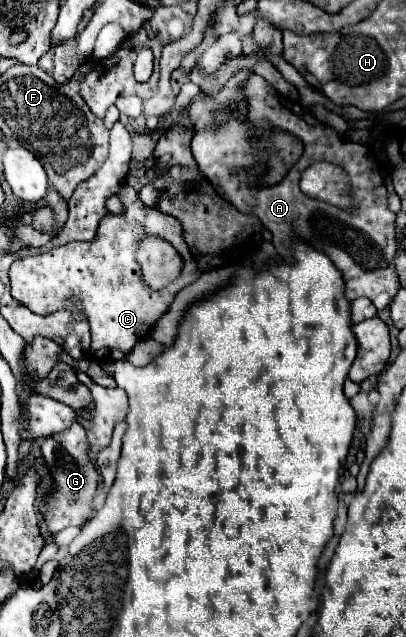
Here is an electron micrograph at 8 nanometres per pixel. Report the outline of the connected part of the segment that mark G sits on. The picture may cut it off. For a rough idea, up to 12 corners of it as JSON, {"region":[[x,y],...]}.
{"region":[[85,428],[39,438],[55,480],[41,508],[53,534],[83,526],[99,474]]}

